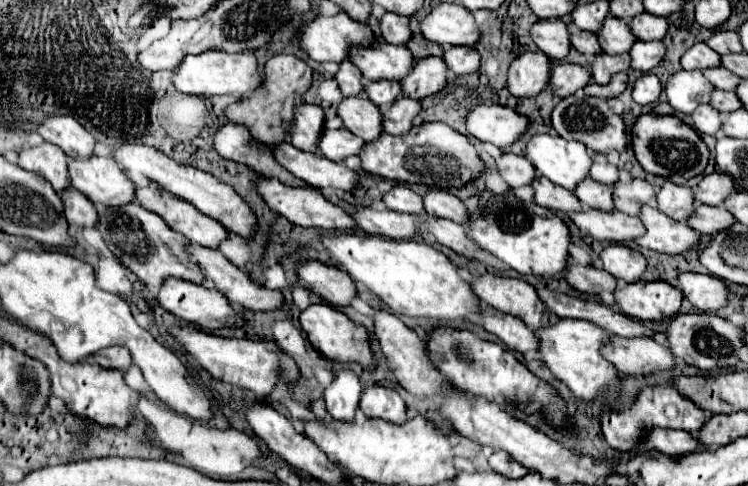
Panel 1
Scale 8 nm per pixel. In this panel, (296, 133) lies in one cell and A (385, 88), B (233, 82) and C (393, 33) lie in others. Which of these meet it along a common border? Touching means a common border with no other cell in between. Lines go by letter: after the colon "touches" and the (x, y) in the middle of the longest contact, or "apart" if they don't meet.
A: apart
B: apart
C: apart

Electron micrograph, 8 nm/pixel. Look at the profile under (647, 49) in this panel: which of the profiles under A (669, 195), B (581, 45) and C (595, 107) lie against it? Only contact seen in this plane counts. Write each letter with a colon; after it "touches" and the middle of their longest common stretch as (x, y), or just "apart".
A: apart
B: apart
C: apart

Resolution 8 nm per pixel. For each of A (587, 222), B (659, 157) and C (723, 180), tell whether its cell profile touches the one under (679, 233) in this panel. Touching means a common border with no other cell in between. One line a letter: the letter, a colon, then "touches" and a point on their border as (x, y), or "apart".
A: touches (642, 227)
B: apart
C: apart

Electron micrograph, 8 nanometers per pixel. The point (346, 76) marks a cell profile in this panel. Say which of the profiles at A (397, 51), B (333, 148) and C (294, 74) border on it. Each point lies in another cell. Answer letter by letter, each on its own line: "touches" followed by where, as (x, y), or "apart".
A: touches (357, 68)
B: apart
C: apart

